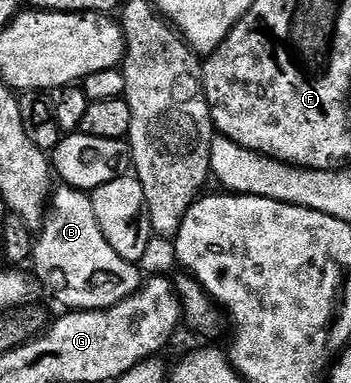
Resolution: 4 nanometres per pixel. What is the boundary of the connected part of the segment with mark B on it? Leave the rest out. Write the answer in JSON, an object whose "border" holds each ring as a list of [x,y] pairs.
{"border":[[[60,188],[52,190],[45,224],[33,242],[32,272],[38,282],[44,285],[45,281],[54,299],[66,305],[66,310],[115,307],[141,288],[140,268],[111,251],[111,243],[107,243],[95,219],[92,196],[80,189]]]}

